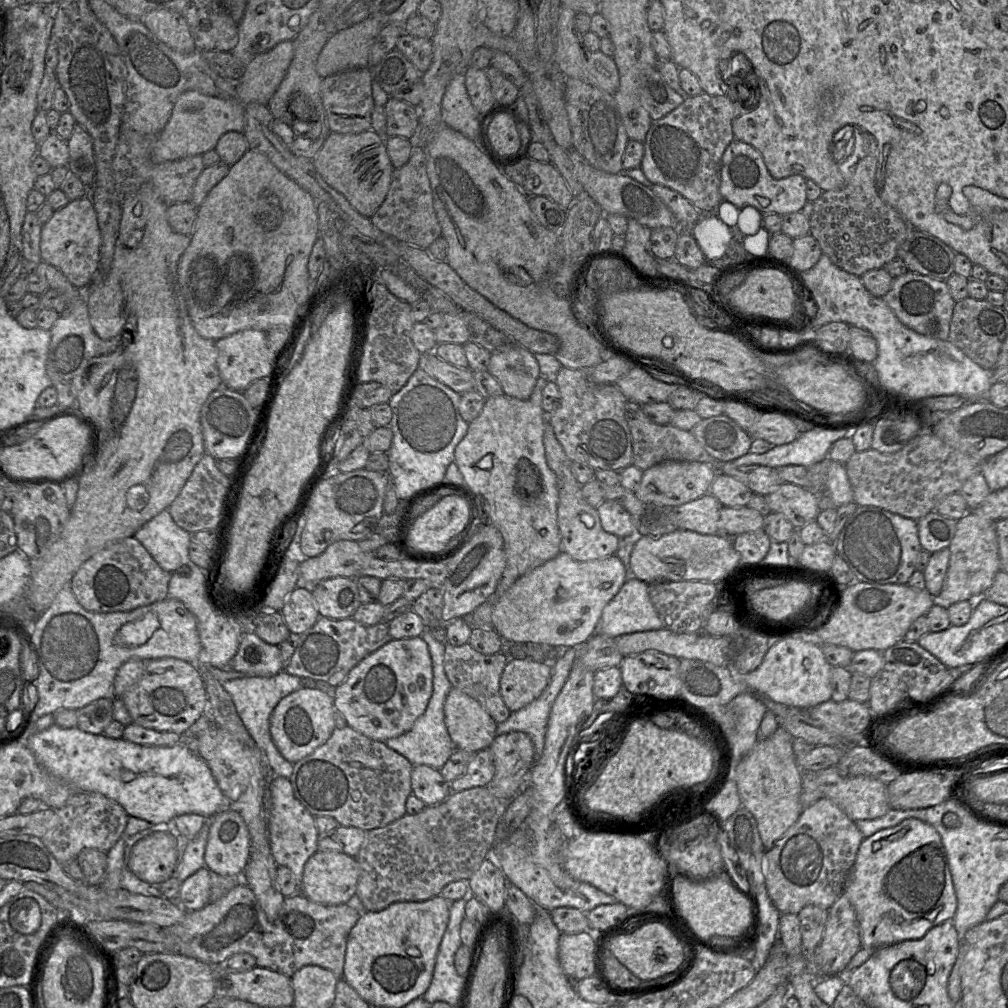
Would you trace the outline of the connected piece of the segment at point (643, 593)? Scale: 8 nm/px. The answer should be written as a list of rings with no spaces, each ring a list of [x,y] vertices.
[[[629,576],[615,597],[604,607],[595,634],[616,638],[663,628],[651,603],[648,588],[649,584]]]

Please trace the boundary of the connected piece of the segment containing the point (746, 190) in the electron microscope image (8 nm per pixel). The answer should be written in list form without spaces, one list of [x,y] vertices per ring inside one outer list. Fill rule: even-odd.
[[[734,139],[722,156],[720,194],[723,200],[740,210],[752,206],[762,215],[776,213],[786,215],[800,211],[806,204],[806,180],[801,175],[775,179],[769,173],[762,155],[752,145]]]

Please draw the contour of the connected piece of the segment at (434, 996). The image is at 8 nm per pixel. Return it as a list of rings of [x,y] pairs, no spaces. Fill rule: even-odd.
[[[469,892],[464,898],[450,902],[449,922],[440,943],[432,981],[422,996],[429,1004],[443,1001],[454,1007],[458,1000],[463,977],[457,973],[454,958],[462,946],[460,927],[465,918],[465,905],[472,897]]]

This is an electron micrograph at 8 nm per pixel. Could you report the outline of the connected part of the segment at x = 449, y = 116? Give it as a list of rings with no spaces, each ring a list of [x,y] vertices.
[[[464,73],[455,75],[448,83],[442,98],[441,113],[445,125],[476,141],[480,114],[469,98]]]

